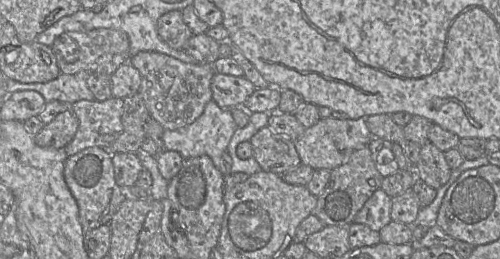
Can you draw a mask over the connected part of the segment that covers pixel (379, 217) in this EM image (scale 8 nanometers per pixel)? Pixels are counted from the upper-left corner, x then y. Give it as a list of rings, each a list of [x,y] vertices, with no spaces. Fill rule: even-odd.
[[[381,188],[373,192],[354,218],[354,222],[380,231],[391,221],[392,198]]]

